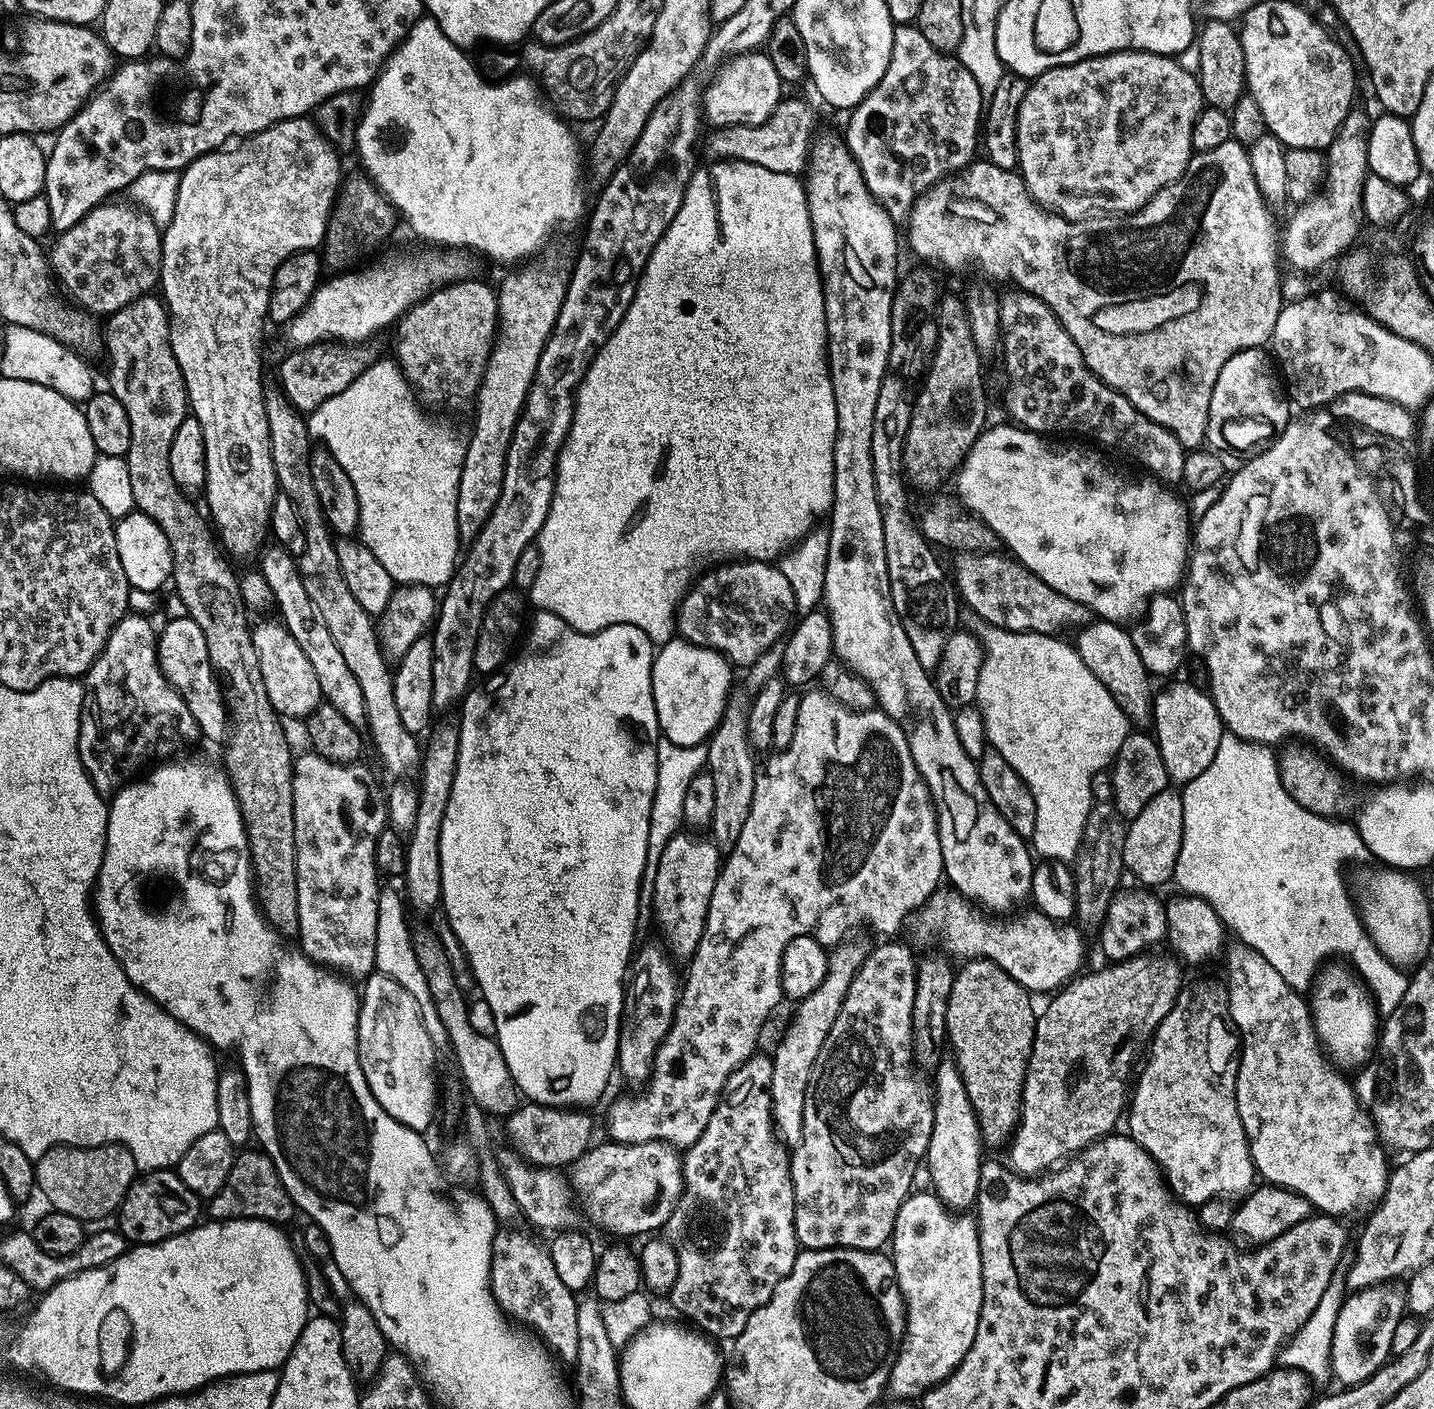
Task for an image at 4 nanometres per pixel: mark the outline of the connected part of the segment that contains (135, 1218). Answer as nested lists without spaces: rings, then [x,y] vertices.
[[[179,1171],[146,1172],[137,1175],[120,1203],[118,1230],[125,1240],[133,1245],[157,1244],[171,1236],[192,1231],[201,1219],[200,1204],[202,1204],[201,1197],[194,1195],[190,1186],[182,1182]]]

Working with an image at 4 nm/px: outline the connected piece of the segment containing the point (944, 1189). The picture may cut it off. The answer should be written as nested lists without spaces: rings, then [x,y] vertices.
[[[941,1059],[934,1070],[934,1076],[936,1076],[936,1096],[934,1092],[932,1105],[934,1126],[926,1153],[926,1168],[928,1164],[928,1176],[932,1179],[930,1188],[944,1203],[945,1208],[968,1210],[975,1205],[978,1194],[978,1178],[982,1163],[980,1124],[976,1120],[976,1111],[966,1094],[966,1086],[962,1082],[960,1072],[956,1069],[955,1060]]]

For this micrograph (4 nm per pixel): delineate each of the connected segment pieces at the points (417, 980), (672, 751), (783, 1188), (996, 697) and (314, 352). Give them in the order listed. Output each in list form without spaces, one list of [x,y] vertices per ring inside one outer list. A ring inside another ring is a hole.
[[[385,887],[380,893],[378,902],[378,934],[376,935],[376,968],[383,974],[406,988],[422,1005],[424,1024],[429,1032],[430,1038],[436,1046],[448,1044],[446,1029],[442,1026],[442,1021],[438,1018],[434,1002],[429,999],[426,977],[422,974],[422,969],[415,958],[414,948],[412,946],[413,931],[408,930],[408,920],[404,917],[405,901],[395,892],[394,889]]]
[[[666,739],[658,742],[658,782],[654,790],[654,806],[650,810],[650,838],[648,839],[648,861],[644,867],[645,877],[651,878],[656,873],[656,863],[670,838],[681,831],[684,824],[682,805],[690,778],[705,771],[708,762],[708,750],[704,744],[678,745]]]
[[[765,1054],[752,1055],[749,1060],[739,1064],[728,1078],[728,1089],[721,1095],[716,1109],[710,1114],[710,1120],[706,1122],[706,1128],[702,1134],[692,1143],[682,1156],[682,1171],[684,1173],[684,1190],[680,1193],[678,1202],[670,1214],[667,1224],[662,1232],[672,1249],[676,1252],[677,1278],[670,1293],[672,1304],[688,1319],[701,1333],[715,1338],[717,1341],[725,1340],[731,1342],[750,1322],[750,1314],[758,1310],[774,1294],[778,1282],[790,1274],[790,1270],[796,1261],[798,1245],[796,1243],[796,1227],[794,1226],[794,1186],[792,1185],[792,1166],[790,1163],[790,1152],[782,1143],[772,1122],[772,1099],[768,1093],[770,1078],[772,1077],[772,1057]]]
[[[981,619],[975,623],[974,635],[983,649],[984,661],[978,674],[974,703],[984,719],[989,745],[1004,753],[1012,769],[1020,775],[1022,782],[1026,782],[1030,794],[1034,794],[1036,829],[1030,838],[1031,847],[1040,858],[1075,861],[1082,830],[1094,803],[1092,780],[1095,775],[1092,773],[1092,744],[1088,744],[1088,740],[1108,740],[1108,736],[1112,736],[1114,698],[1106,686],[1090,674],[1075,647],[1059,635],[1011,632]]]
[[[321,342],[305,348],[296,348],[280,364],[279,387],[289,402],[299,408],[301,413],[311,413],[316,405],[326,402],[326,398],[334,398],[358,374],[367,370],[368,365],[375,364],[378,359],[376,348],[372,342]]]

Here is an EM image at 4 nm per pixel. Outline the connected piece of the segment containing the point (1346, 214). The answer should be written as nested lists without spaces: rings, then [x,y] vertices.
[[[1359,110],[1349,112],[1348,117],[1342,122],[1342,126],[1336,132],[1332,144],[1326,149],[1326,167],[1322,187],[1315,196],[1303,201],[1300,208],[1288,220],[1288,225],[1282,230],[1282,256],[1289,260],[1300,272],[1312,272],[1320,268],[1330,260],[1349,251],[1356,243],[1356,235],[1360,227],[1365,227],[1364,211],[1362,210],[1362,186],[1364,180],[1370,175],[1368,171],[1368,130],[1370,116]]]

